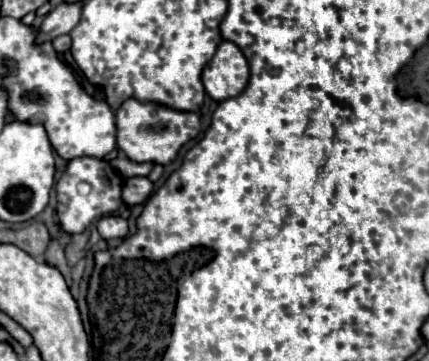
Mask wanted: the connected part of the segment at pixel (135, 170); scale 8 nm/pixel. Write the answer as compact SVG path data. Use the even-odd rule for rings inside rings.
M118 155L116 159L110 161L110 165L122 175L122 177L136 177L136 175L148 175L152 169L152 163L134 163L122 155Z

